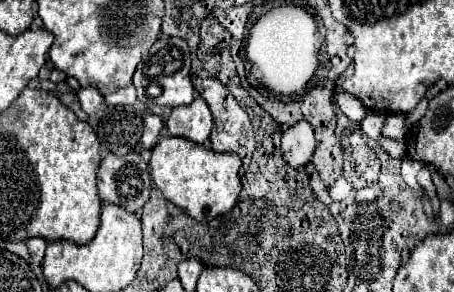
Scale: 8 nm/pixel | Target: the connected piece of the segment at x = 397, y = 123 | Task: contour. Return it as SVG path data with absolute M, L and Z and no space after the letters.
M388 114L386 116L386 122L384 122L384 128L382 128L382 136L386 138L404 138L404 120L406 116L404 114Z

